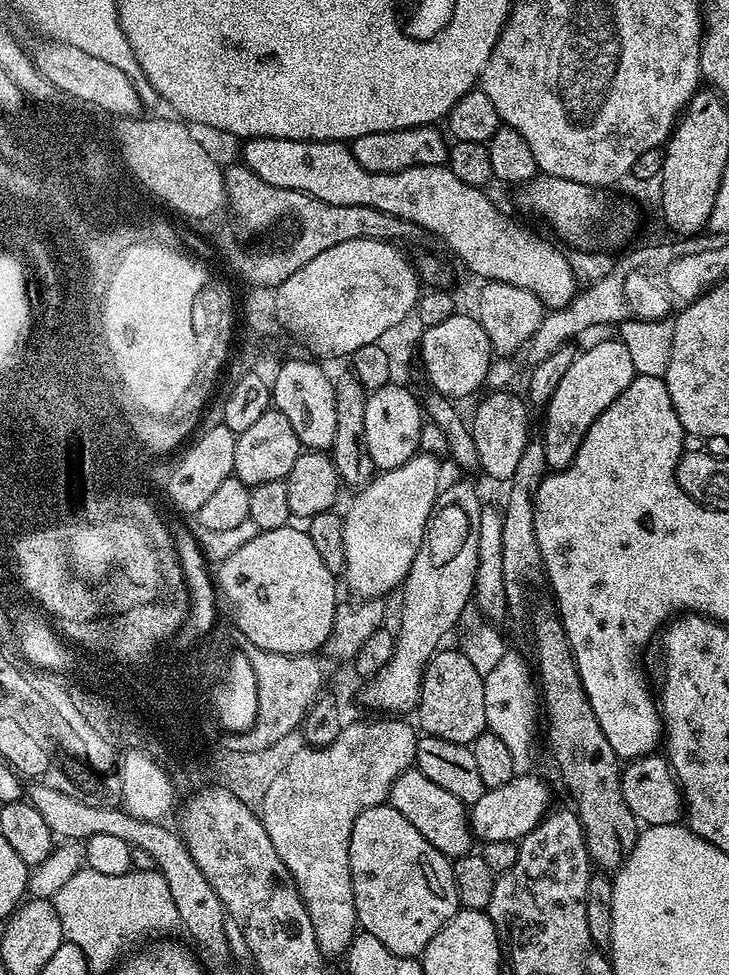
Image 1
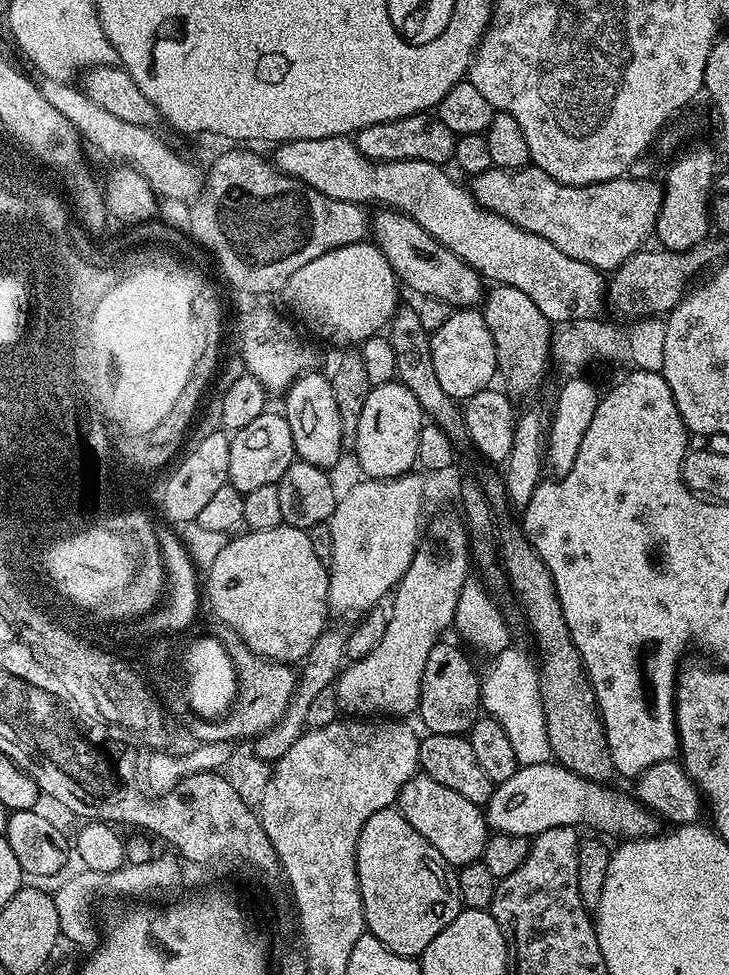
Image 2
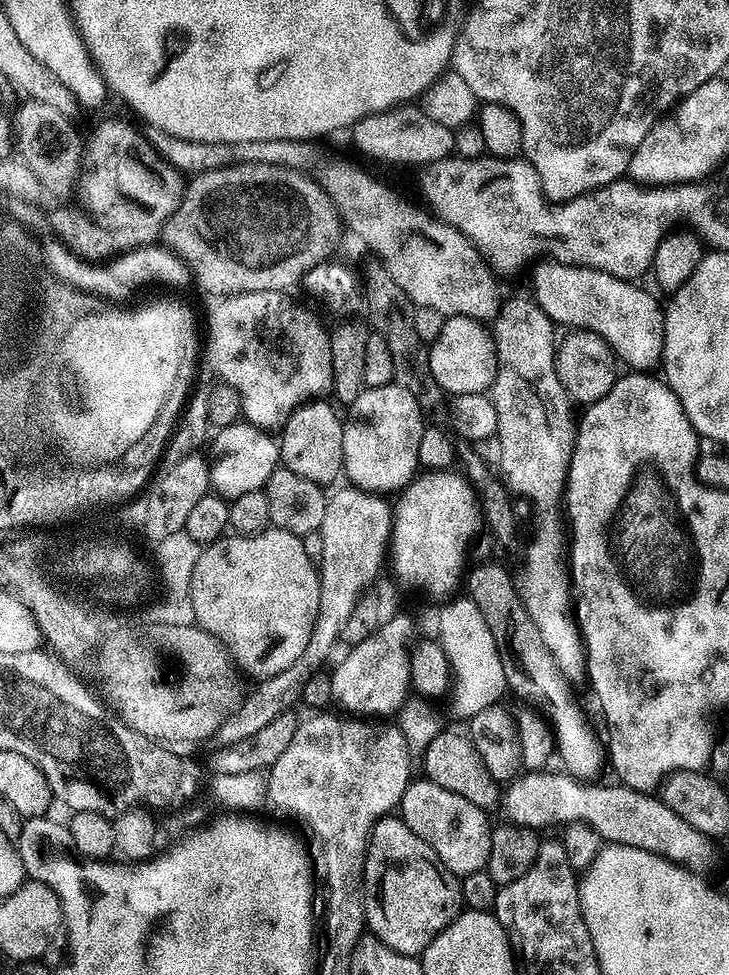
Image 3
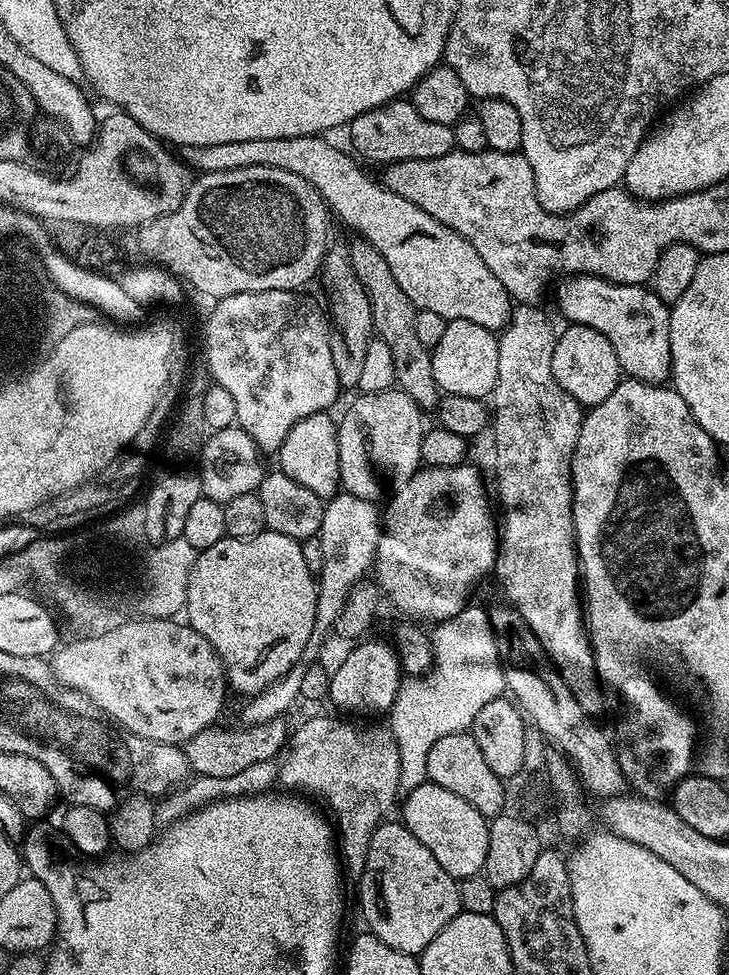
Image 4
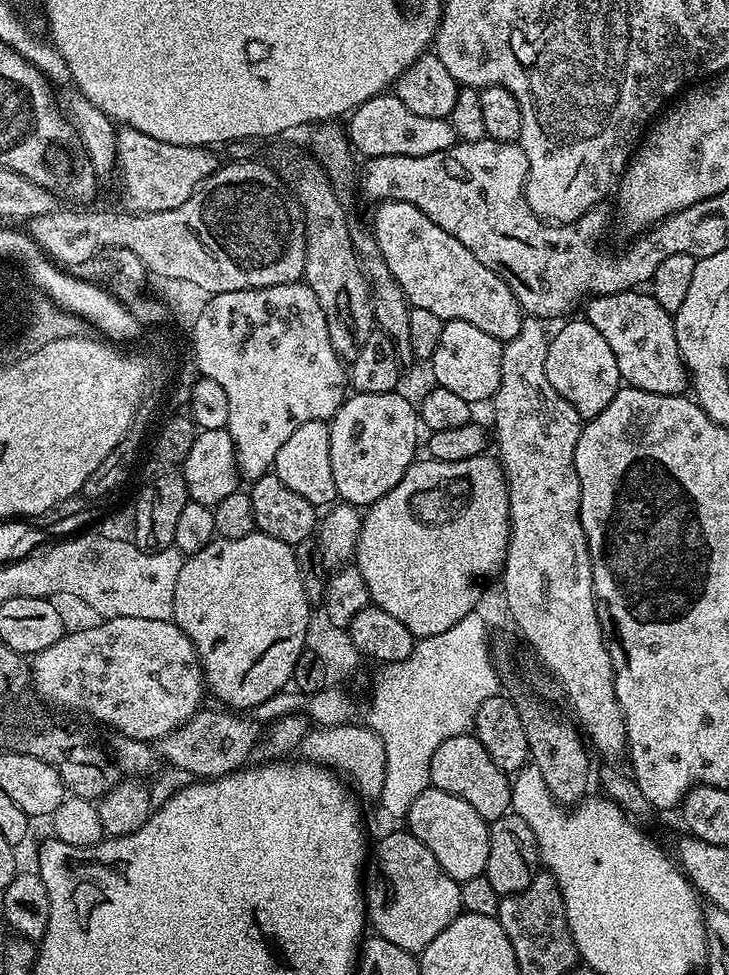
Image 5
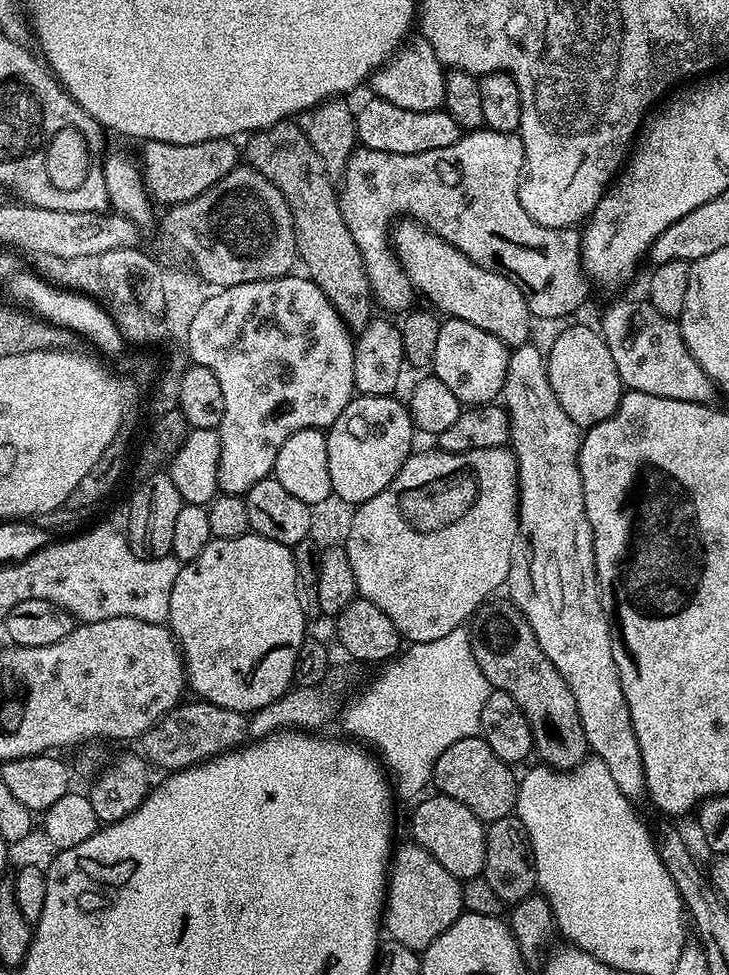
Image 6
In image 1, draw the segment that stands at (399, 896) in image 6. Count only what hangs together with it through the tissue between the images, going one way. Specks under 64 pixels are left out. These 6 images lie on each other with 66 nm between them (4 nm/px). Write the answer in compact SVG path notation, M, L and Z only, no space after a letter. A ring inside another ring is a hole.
M391 803L364 808L354 818L350 870L357 925L399 956L419 957L430 938L461 911L452 860L430 846Z

